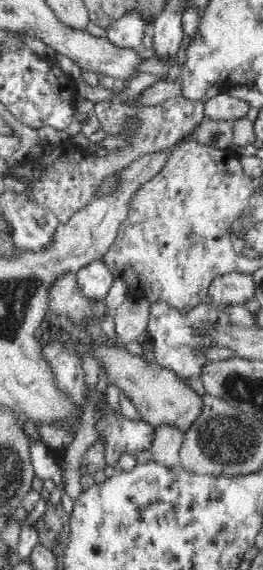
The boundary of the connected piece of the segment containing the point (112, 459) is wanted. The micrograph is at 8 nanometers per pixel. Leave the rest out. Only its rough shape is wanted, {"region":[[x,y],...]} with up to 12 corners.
{"region":[[111,410],[97,422],[105,458],[149,450],[156,427],[125,420]]}

